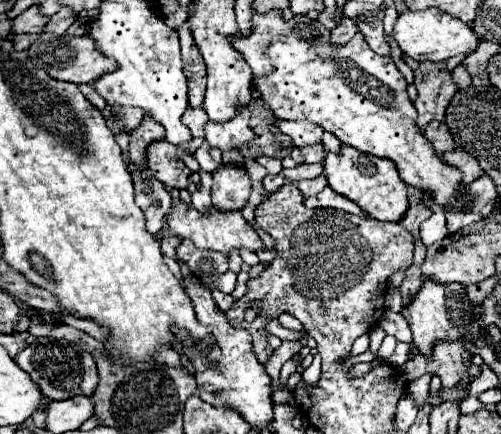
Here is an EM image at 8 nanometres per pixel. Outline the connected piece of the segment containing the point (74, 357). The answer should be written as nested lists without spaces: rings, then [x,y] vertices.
[[[39,337],[17,355],[17,365],[25,369],[49,399],[69,399],[73,395],[91,397],[97,387],[97,367],[91,353],[81,351],[65,339]]]

